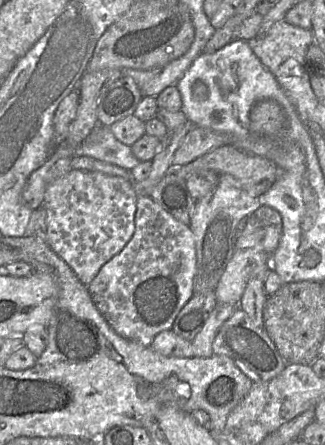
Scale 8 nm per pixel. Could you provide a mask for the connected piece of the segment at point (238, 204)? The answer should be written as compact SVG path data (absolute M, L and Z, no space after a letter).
M221 174L217 186L205 197L195 201L190 228L196 249L196 273L193 294L215 291L231 260L234 249L234 230L242 218L247 218L261 204L258 197L249 195L241 184L229 174Z

